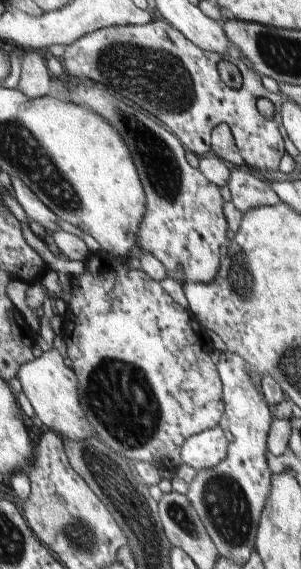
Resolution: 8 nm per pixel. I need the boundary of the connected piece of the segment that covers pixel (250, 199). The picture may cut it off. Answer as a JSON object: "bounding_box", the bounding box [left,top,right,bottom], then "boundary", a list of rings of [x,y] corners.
{"bounding_box":[227,170,280,213],"boundary":[[[232,170],[227,188],[232,195],[233,204],[241,213],[255,207],[270,207],[280,203],[280,198],[255,170]]]}

